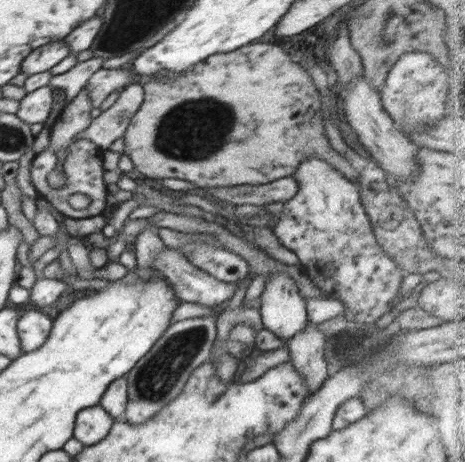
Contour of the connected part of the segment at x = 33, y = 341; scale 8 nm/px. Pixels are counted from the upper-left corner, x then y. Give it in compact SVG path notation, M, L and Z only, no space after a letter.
M27 310L18 319L17 331L23 353L35 351L41 347L49 337L53 320L39 312L39 310Z

